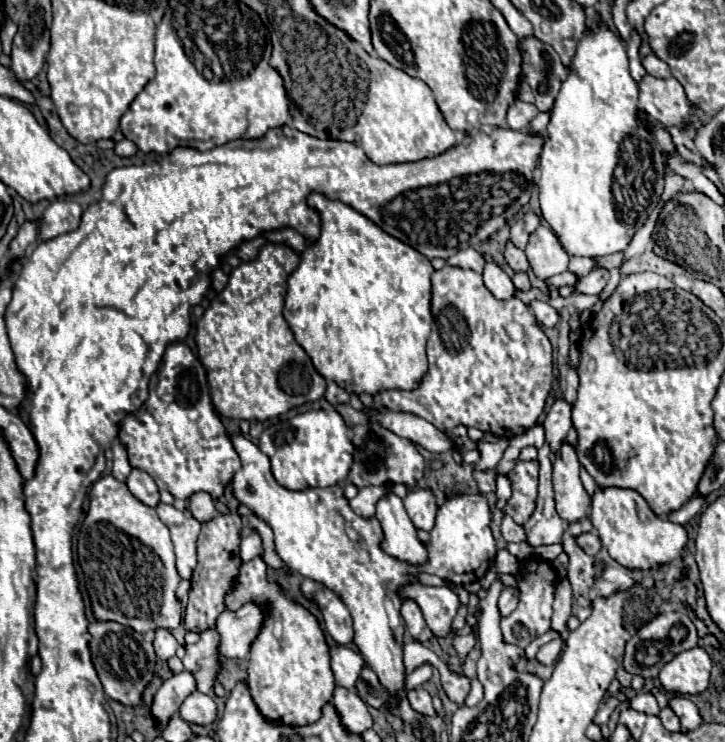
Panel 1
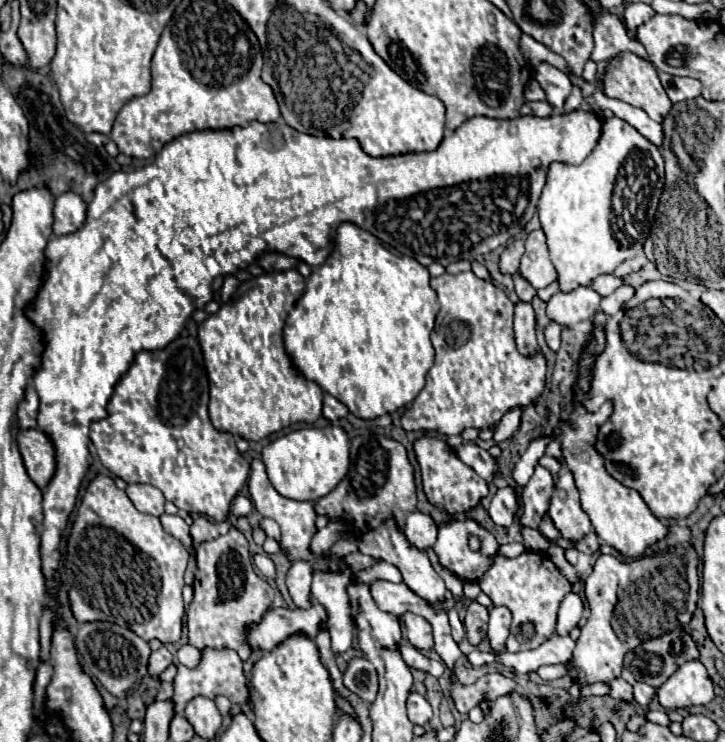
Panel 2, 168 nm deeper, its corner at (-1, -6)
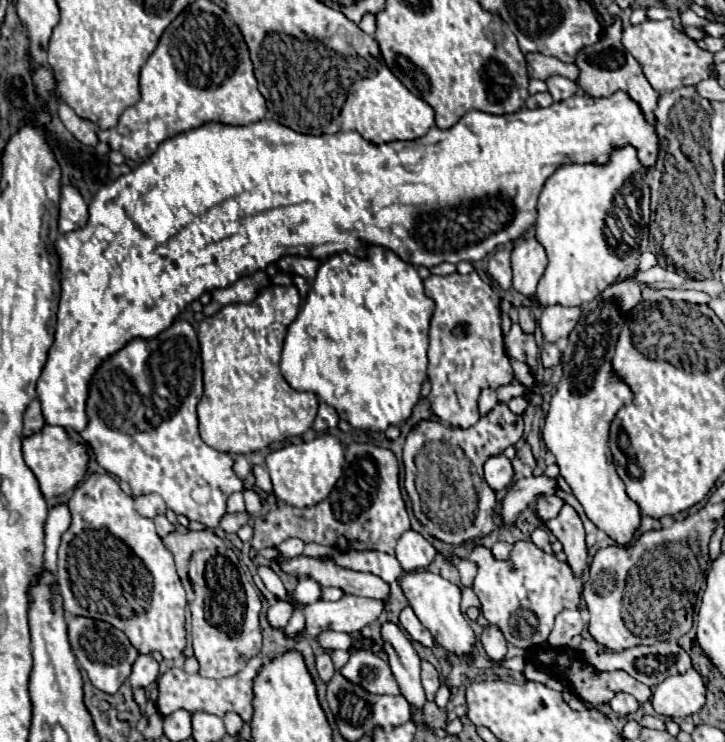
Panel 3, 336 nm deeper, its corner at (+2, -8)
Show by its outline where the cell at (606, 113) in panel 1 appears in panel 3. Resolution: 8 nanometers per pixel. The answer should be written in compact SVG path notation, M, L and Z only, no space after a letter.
M630 144L614 148L608 164L566 164L560 166L544 184L538 198L536 238L548 254L546 272L538 284L536 296L542 306L586 304L614 284L638 256L648 248L650 222L650 170L640 164L636 148Z

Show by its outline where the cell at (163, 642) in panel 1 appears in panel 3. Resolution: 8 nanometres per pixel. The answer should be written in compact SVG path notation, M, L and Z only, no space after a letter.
M148 654L138 656L138 660L132 666L132 674L128 682L132 684L132 688L146 688L158 680L158 672L160 672L160 664L152 656Z

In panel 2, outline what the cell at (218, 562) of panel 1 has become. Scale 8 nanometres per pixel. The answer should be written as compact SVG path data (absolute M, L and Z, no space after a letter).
M231 528L225 536L197 546L197 574L193 584L195 596L187 606L189 644L203 648L231 648L247 662L253 648L247 644L247 630L257 626L263 614L271 608L273 588L261 580L249 558L249 544L245 536Z

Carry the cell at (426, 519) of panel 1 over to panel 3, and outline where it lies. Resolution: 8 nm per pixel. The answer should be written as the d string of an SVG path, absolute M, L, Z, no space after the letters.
M406 530L396 546L396 558L406 572L426 568L436 556L434 546L416 530Z

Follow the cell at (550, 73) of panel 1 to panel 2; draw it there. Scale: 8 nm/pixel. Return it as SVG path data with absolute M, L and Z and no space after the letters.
M539 64L537 68L535 68L535 80L541 84L541 88L545 90L545 94L547 94L547 102L551 104L551 106L555 106L557 110L561 110L563 108L563 104L565 104L565 100L569 98L569 94L571 94L571 88L573 88L573 84L571 84L571 80L567 78L567 74L563 74L561 70L557 70L557 68L553 68L551 64Z

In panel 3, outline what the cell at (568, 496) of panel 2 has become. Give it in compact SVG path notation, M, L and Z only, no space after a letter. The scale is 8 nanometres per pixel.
M564 504L560 514L552 520L546 520L544 526L562 542L564 552L568 556L568 564L574 570L574 574L584 572L588 554L584 544L584 526L578 512L570 504Z

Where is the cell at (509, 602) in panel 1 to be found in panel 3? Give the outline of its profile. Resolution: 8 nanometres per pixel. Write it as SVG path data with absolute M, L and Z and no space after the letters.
M488 624L488 626L484 628L484 632L482 632L482 636L480 636L480 642L482 642L486 654L488 654L494 662L500 662L500 660L506 656L506 646L508 646L508 642L506 642L504 634L500 632L500 628L496 628L494 624Z

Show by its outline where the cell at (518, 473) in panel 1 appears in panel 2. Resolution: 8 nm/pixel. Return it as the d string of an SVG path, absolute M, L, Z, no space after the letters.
M535 466L535 474L531 476L529 484L523 488L521 504L523 504L523 516L521 524L527 528L539 528L543 516L547 514L547 506L553 496L555 482L543 466Z

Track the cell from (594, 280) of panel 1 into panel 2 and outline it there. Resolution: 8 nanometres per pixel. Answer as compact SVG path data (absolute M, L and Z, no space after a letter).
M575 288L573 292L557 292L547 302L547 316L551 322L573 328L579 322L591 320L599 310L601 296L593 288Z

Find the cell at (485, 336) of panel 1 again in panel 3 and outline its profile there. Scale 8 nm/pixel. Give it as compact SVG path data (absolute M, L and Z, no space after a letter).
M476 272L466 276L430 276L424 280L426 294L436 302L430 320L430 348L428 348L428 378L432 384L432 398L428 394L430 412L452 428L470 428L480 420L478 398L484 388L498 390L514 380L508 362L502 330L500 330L500 294L494 292Z

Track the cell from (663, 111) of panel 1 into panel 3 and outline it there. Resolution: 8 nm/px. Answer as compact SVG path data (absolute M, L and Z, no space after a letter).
M616 18L616 24L614 24L612 28L608 28L608 32L606 32L596 44L584 48L584 50L578 54L578 60L576 60L576 64L578 64L578 68L580 68L578 86L580 86L586 94L590 94L590 96L594 96L594 98L608 98L608 96L612 96L614 92L622 90L622 92L626 92L626 94L642 108L642 112L648 116L648 114L652 114L652 112L656 110L656 100L660 98L660 94L652 88L652 84L648 84L648 78L644 76L644 72L642 72L638 60L636 60L630 52L624 50L620 38L622 38L622 26L620 26L620 20Z

